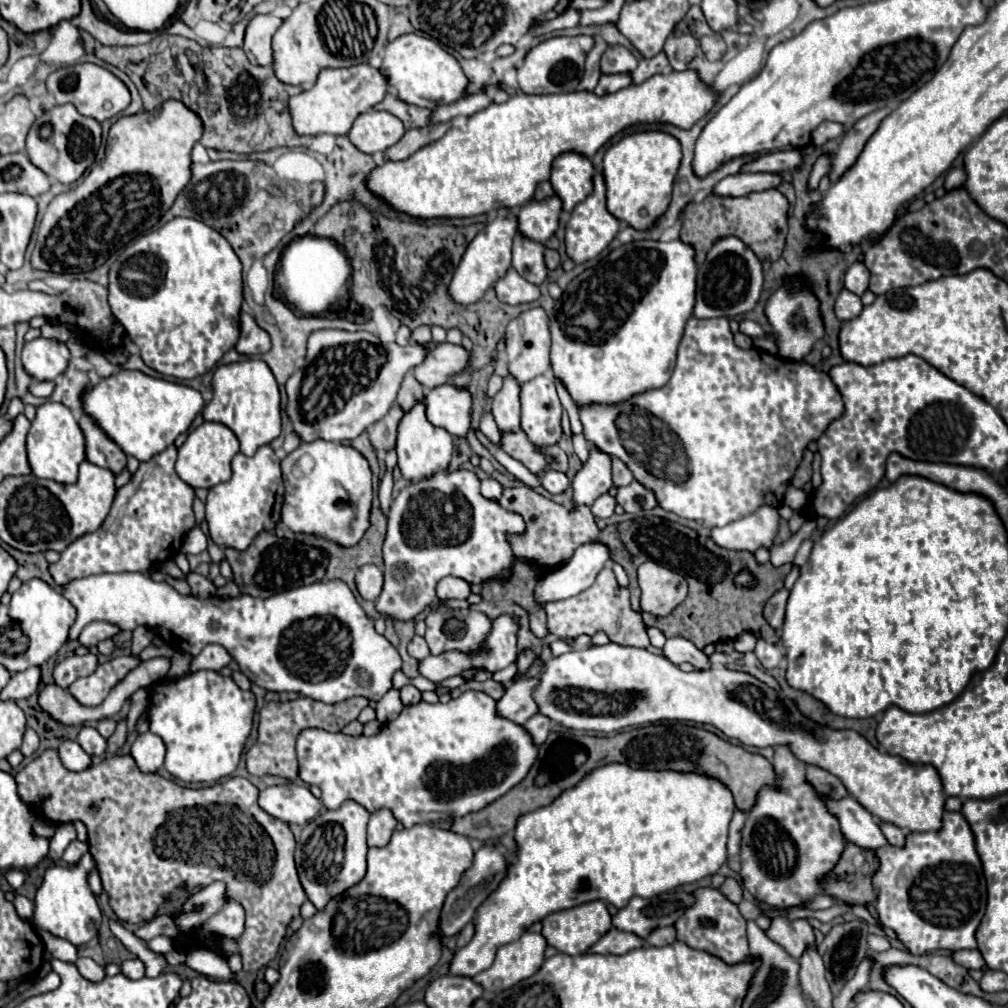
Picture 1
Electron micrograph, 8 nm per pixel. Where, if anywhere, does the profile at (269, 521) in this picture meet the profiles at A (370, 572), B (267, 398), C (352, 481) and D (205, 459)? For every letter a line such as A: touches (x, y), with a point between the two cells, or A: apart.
A: apart
B: touches (255, 451)
C: touches (284, 490)
D: touches (230, 469)

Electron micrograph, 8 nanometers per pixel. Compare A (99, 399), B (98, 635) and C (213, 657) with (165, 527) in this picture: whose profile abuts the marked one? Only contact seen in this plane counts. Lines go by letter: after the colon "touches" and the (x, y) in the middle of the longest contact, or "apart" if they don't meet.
A: touches (157, 453)
B: apart
C: apart

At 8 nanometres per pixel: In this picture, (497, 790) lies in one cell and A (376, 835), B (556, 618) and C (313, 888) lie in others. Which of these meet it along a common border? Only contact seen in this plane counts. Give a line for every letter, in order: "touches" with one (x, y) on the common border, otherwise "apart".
A: touches (389, 810)
B: apart
C: touches (351, 800)

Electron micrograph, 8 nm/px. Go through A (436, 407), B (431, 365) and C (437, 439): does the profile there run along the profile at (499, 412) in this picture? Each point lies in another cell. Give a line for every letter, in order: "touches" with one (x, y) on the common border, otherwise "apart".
A: apart
B: apart
C: apart

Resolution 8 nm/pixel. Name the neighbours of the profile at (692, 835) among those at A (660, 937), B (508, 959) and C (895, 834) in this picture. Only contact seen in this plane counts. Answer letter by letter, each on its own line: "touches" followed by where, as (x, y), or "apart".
A: apart
B: touches (497, 951)
C: apart

